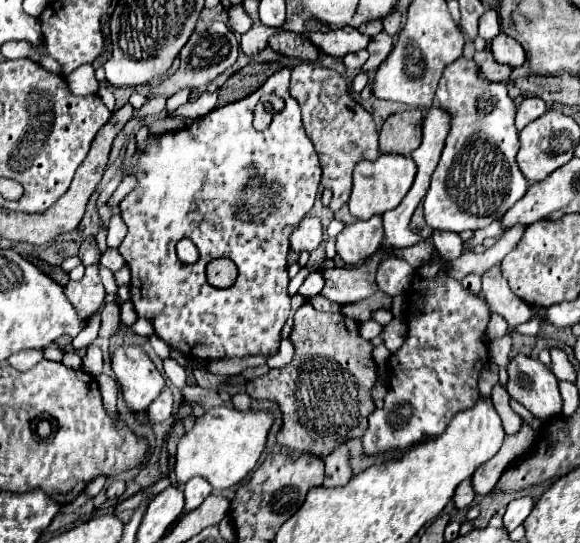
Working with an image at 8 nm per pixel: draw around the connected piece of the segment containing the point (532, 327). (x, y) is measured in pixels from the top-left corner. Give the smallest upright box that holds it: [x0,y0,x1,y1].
[512,317,544,336]

